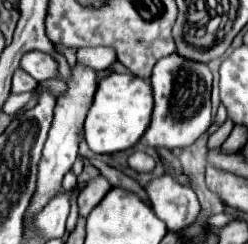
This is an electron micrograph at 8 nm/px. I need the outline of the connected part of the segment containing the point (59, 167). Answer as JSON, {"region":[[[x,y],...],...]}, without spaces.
{"region":[[[77,64],[77,66],[73,68],[73,76],[67,80],[67,96],[61,98],[61,100],[57,100],[57,106],[55,106],[53,126],[51,126],[51,130],[49,130],[49,138],[47,138],[45,148],[43,148],[43,160],[39,160],[37,188],[35,188],[31,206],[27,208],[29,214],[35,214],[35,212],[43,210],[43,206],[47,206],[47,202],[59,194],[63,176],[71,170],[71,166],[73,166],[73,162],[75,162],[75,158],[77,158],[79,138],[81,138],[81,130],[83,130],[83,120],[85,120],[85,116],[87,116],[87,112],[89,112],[89,106],[91,106],[91,102],[93,102],[95,88],[97,88],[95,70]]]}

